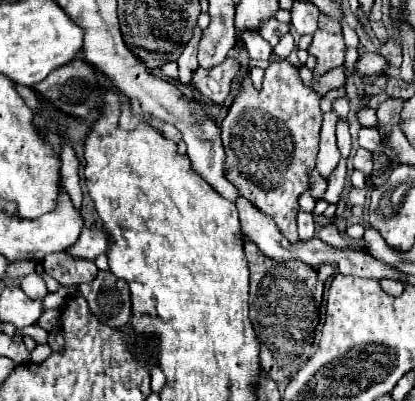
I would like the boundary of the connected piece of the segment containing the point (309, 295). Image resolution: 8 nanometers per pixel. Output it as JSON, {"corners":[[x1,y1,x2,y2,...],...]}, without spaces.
{"corners":[[252,241,244,243,244,251,250,263,250,319,260,339,262,367,270,379,282,383,292,377,312,355,310,345,318,325,324,283,310,265,306,265,306,277,294,277,284,263,272,261]]}

